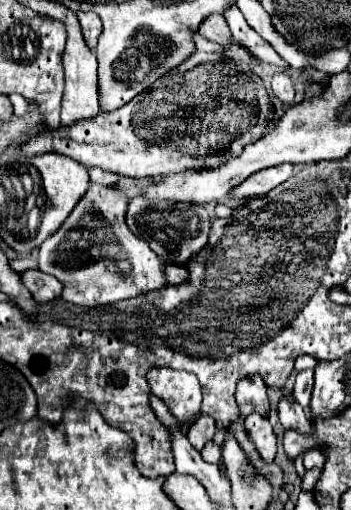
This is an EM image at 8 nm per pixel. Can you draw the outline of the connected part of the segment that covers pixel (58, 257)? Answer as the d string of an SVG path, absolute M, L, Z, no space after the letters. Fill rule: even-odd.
M90 183L84 197L78 201L78 207L74 207L62 227L46 239L46 243L42 243L40 271L62 281L62 299L86 307L112 305L166 285L166 279L162 279L160 257L148 247L146 241L138 239L126 227L126 207L128 197L118 189L118 185ZM110 243L118 245L118 251L122 251L122 259L126 259L126 263L122 263L124 267L92 267L94 261L102 259L98 249ZM90 249L94 249L96 255L90 255Z

